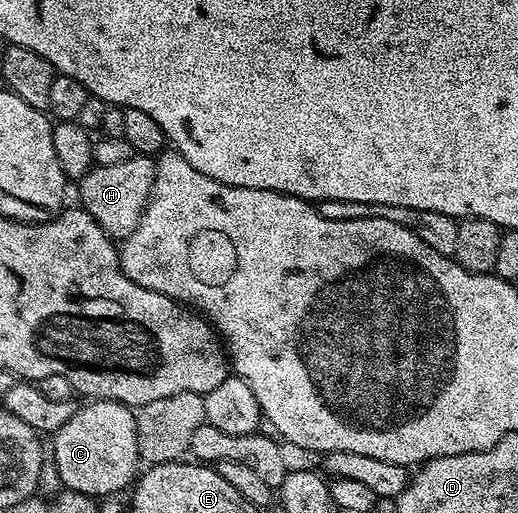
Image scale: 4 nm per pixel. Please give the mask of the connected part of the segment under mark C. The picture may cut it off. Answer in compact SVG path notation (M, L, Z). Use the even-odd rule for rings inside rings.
M96 399L84 404L53 436L55 471L64 483L62 486L68 491L92 497L115 495L123 490L126 492L136 482L141 467L137 453L135 411L124 403L114 403L108 399Z

